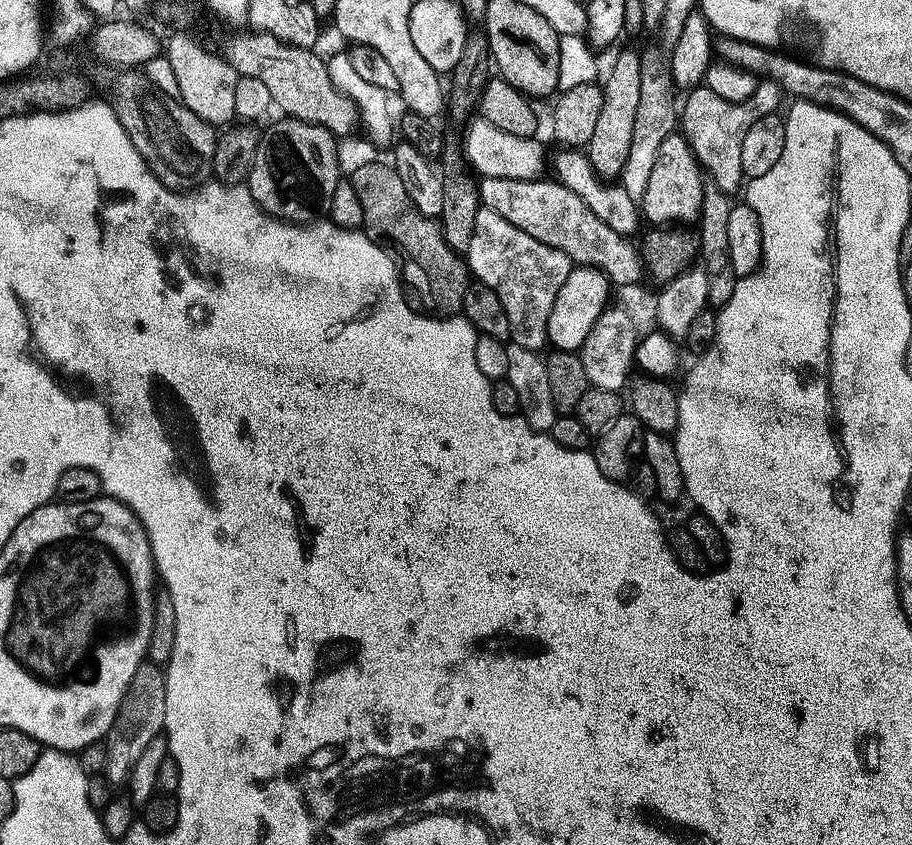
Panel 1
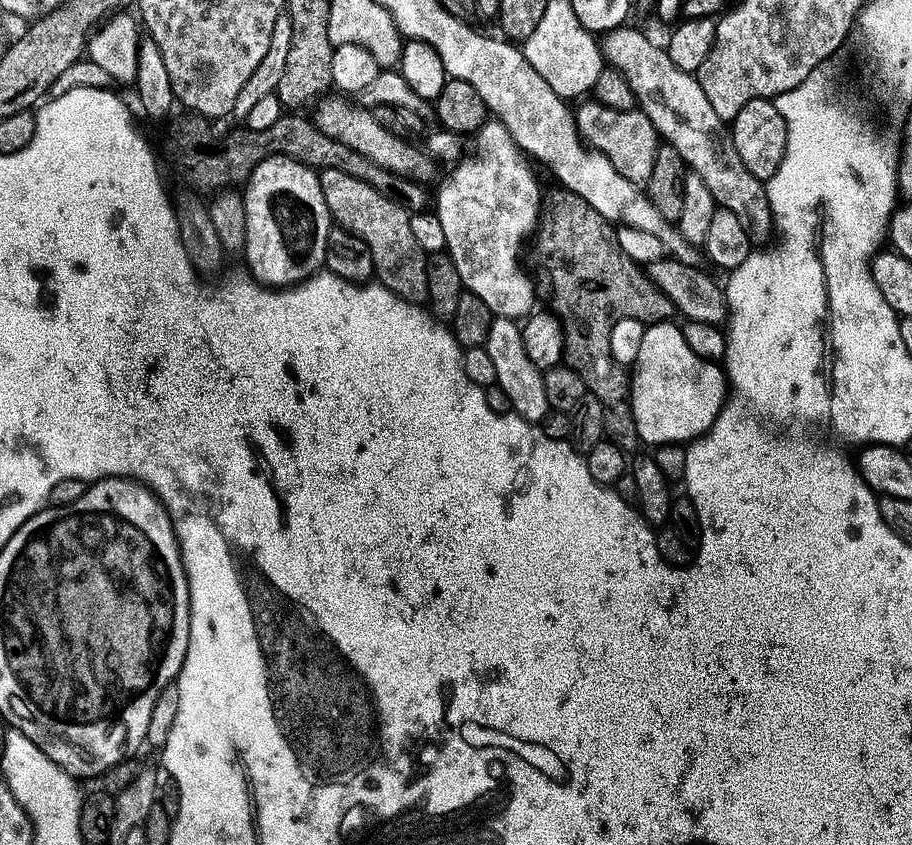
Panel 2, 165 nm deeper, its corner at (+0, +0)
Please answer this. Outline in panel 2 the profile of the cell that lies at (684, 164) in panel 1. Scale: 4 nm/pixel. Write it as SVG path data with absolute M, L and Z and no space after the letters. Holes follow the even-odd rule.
M591 102L576 112L577 130L583 141L593 149L603 153L614 164L618 173L639 188L647 187L653 177L654 162L662 146L662 141L654 130L650 118L639 108L630 111L610 109L597 102Z

